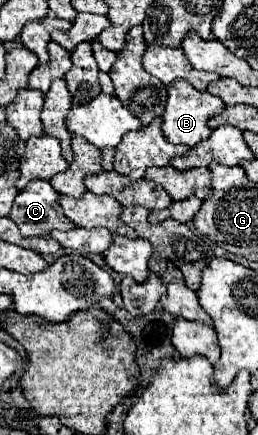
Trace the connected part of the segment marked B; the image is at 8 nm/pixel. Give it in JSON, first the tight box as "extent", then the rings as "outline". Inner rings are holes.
{"extent":[163,80,225,146],"outline":[[[177,80],[173,82],[169,88],[169,98],[167,98],[167,106],[163,112],[163,132],[165,138],[173,144],[185,144],[185,146],[199,146],[203,140],[207,140],[211,136],[211,128],[207,126],[209,118],[213,118],[215,114],[225,110],[225,104],[221,98],[209,94],[209,92],[201,92],[195,90],[189,82],[185,80]]]}

